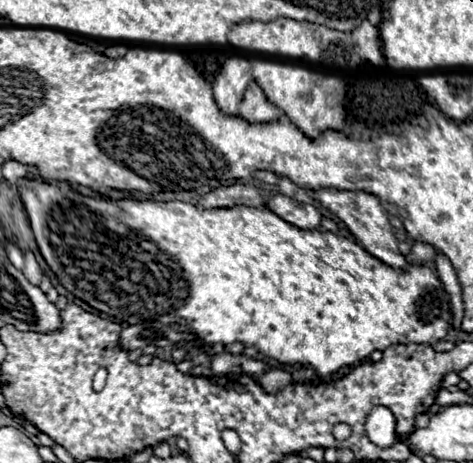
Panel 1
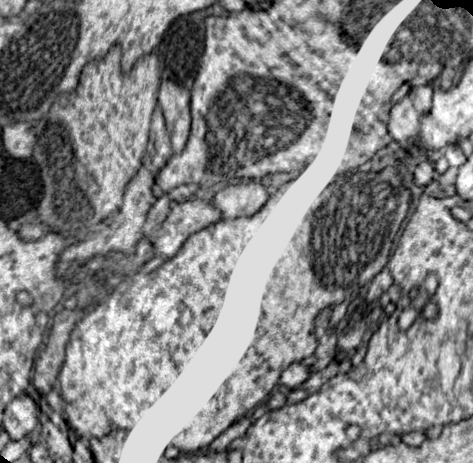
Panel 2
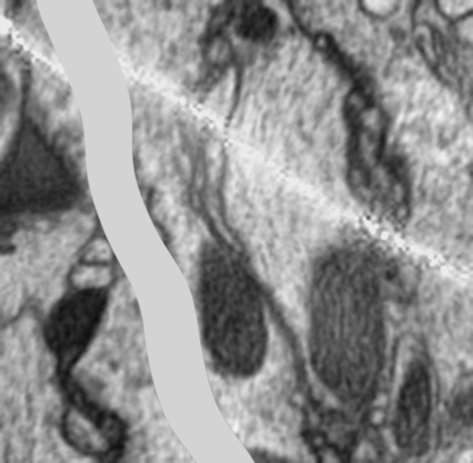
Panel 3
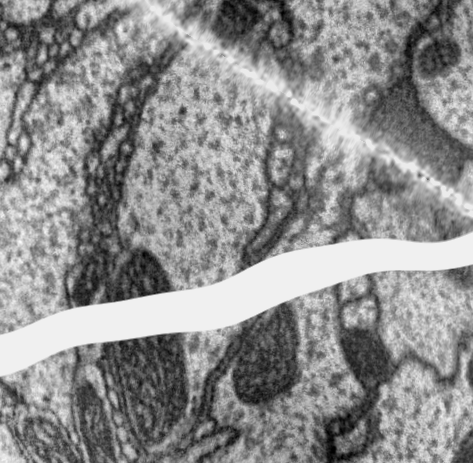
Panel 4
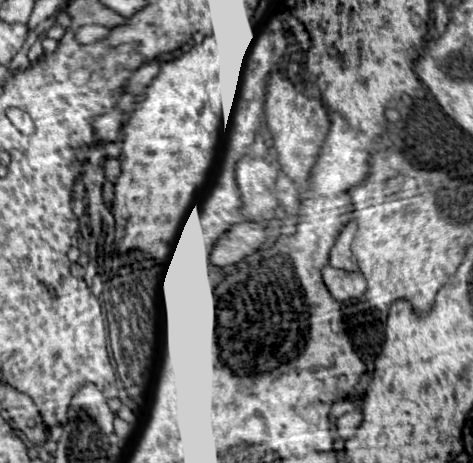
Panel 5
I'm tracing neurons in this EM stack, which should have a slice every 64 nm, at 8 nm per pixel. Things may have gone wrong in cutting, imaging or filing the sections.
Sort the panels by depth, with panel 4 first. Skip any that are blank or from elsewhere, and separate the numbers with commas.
4, 3, 1, 5, 2

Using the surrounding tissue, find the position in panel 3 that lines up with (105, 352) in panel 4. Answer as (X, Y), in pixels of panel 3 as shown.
(389, 314)

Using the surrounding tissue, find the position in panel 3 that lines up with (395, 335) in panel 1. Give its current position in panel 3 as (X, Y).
(296, 34)

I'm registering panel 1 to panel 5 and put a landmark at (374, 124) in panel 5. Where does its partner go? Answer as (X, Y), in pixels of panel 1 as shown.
(387, 153)

